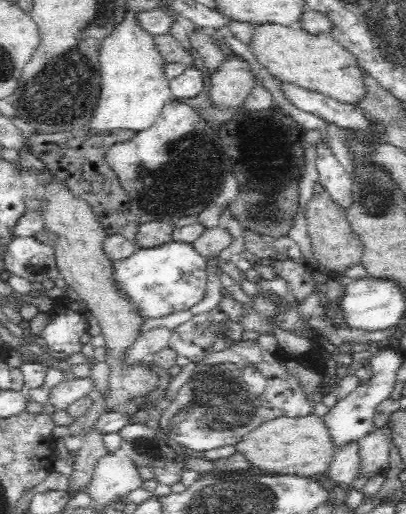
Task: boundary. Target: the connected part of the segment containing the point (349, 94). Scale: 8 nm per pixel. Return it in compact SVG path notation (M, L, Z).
M263 24L254 26L253 29L254 34L246 44L255 56L257 64L265 68L275 80L321 94L341 104L360 102L364 95L360 79L364 71L339 43L326 33L309 35L297 24L289 27Z

